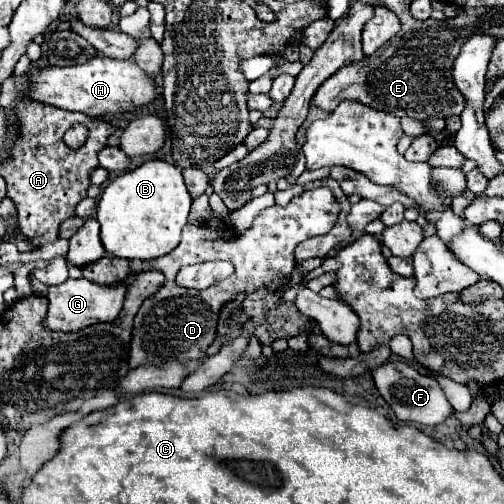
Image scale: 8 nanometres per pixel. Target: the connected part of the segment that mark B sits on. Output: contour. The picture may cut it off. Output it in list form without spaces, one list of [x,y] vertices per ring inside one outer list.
[[[147,160],[105,184],[97,204],[101,242],[109,254],[127,260],[153,260],[165,256],[179,244],[189,208],[191,194],[185,188],[181,170],[165,160]]]

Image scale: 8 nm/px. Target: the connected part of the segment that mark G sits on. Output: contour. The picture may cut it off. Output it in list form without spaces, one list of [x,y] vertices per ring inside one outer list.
[[[67,278],[63,284],[49,286],[47,298],[49,298],[49,312],[45,318],[45,326],[51,330],[61,330],[61,332],[77,332],[85,326],[97,324],[97,322],[113,322],[121,308],[123,300],[127,294],[125,282],[117,282],[111,286],[103,286],[85,278]]]

